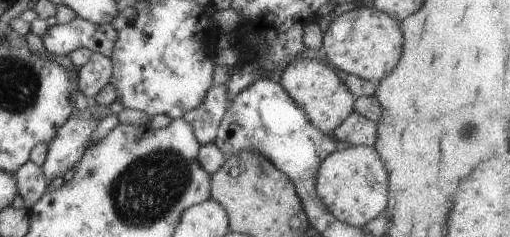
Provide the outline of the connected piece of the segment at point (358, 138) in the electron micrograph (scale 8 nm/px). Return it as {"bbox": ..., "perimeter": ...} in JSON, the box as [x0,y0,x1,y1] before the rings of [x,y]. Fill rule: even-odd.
{"bbox":[332,112,377,146],"perimeter":[[[352,112],[341,123],[332,135],[336,140],[343,143],[351,143],[352,146],[374,146],[377,142],[377,127],[374,122]]]}

